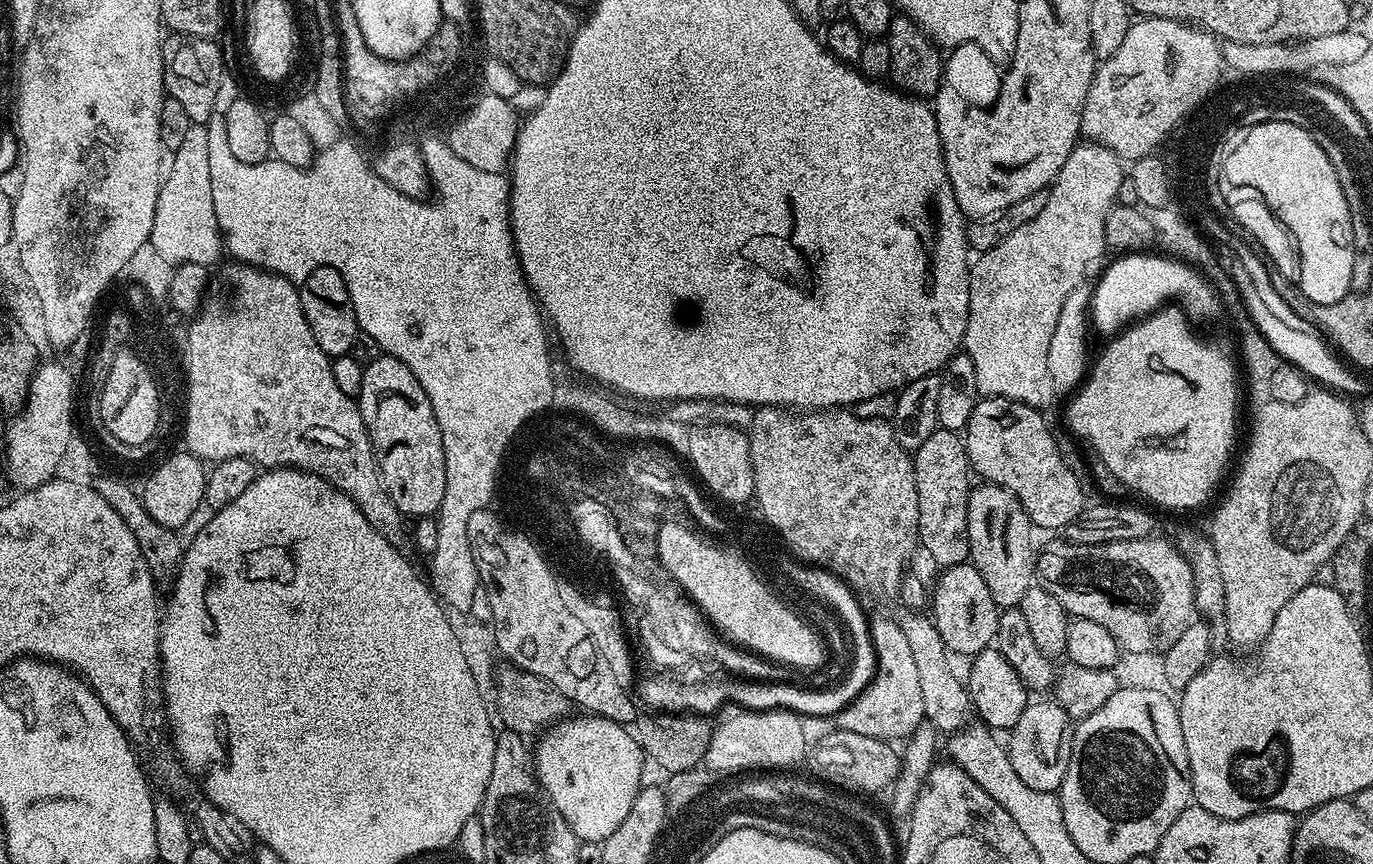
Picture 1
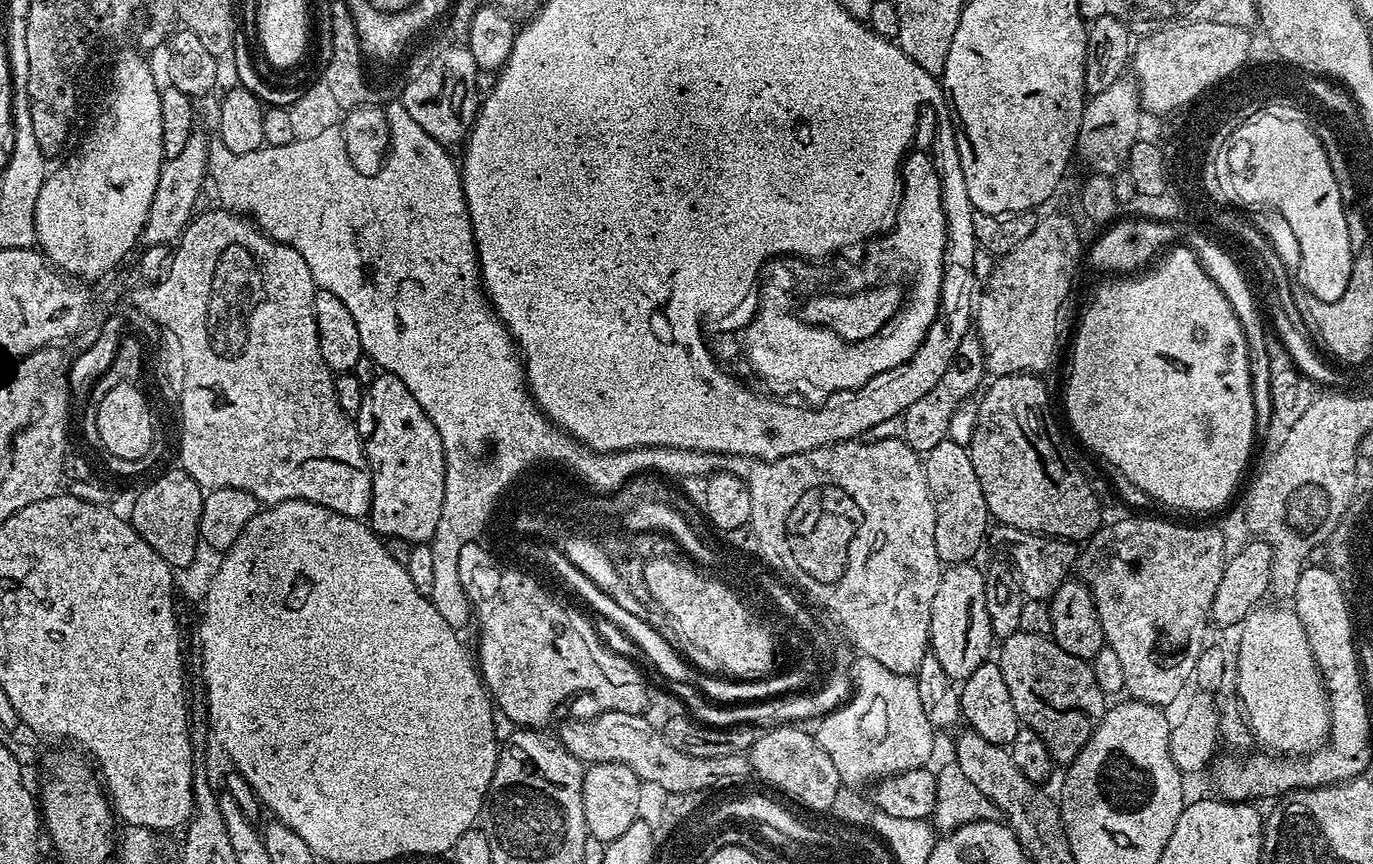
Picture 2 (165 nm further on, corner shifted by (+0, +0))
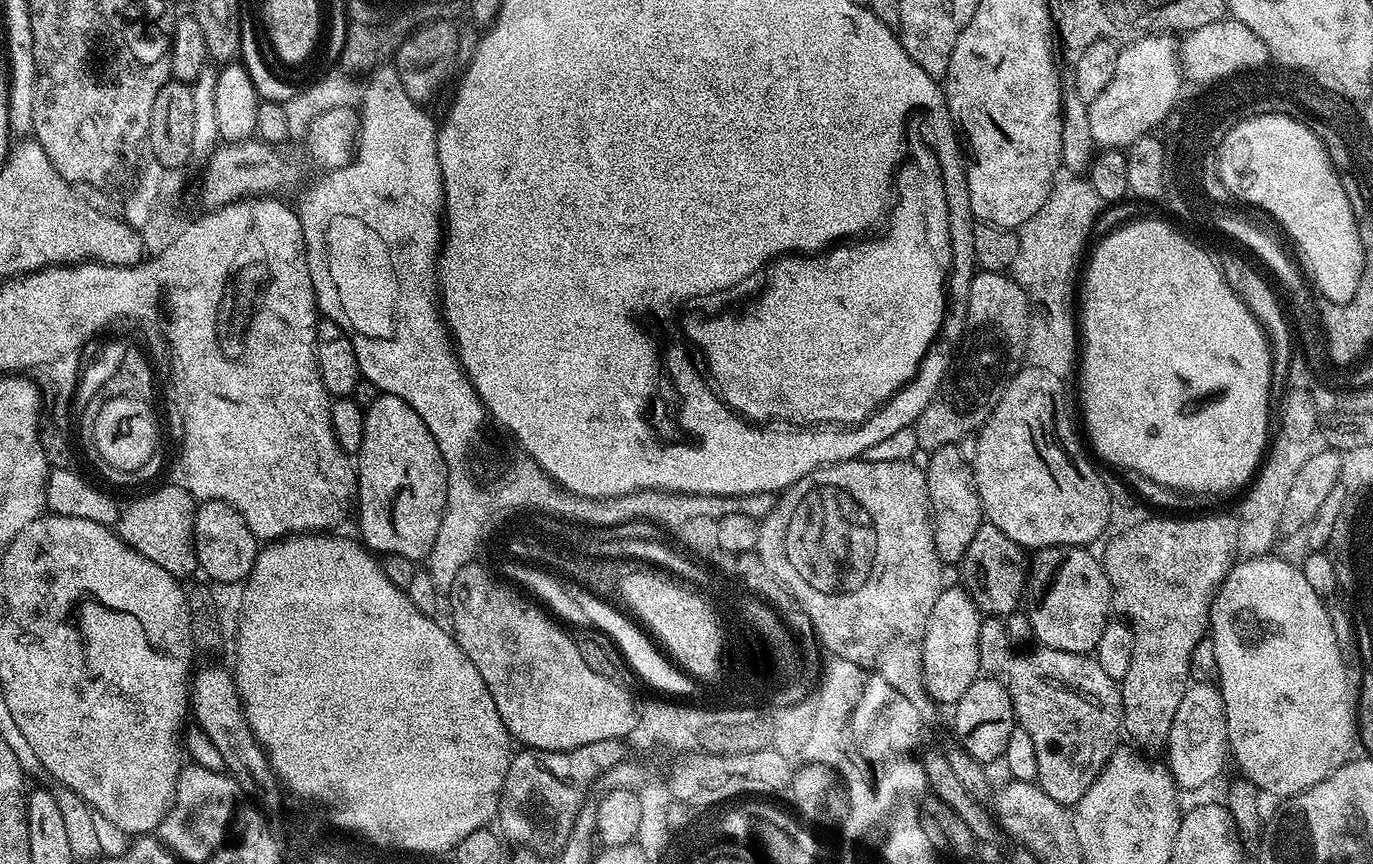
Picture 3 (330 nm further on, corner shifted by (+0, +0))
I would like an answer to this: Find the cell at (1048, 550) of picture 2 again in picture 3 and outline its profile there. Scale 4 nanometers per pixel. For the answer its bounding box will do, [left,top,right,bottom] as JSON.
[958,522,1026,618]

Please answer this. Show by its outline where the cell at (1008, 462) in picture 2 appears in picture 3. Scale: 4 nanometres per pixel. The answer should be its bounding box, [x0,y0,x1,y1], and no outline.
[970,370,1109,550]

